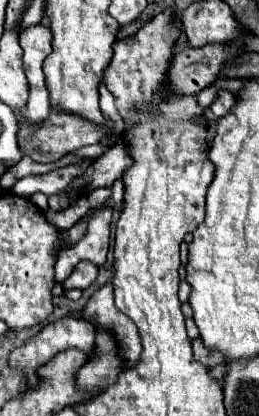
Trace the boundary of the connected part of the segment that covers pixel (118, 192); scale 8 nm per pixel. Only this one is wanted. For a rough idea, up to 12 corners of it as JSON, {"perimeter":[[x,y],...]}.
{"perimeter":[[118,179],[112,185],[112,195],[102,207],[120,207],[124,197],[124,185]]}

